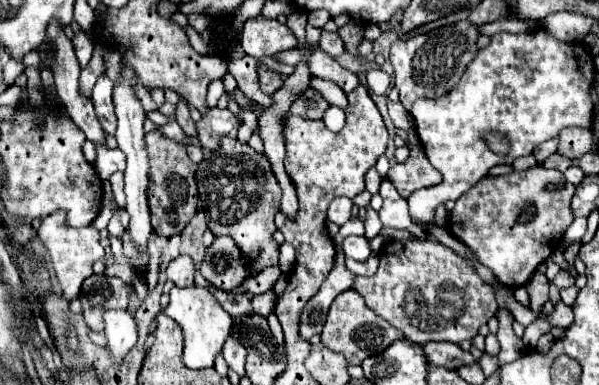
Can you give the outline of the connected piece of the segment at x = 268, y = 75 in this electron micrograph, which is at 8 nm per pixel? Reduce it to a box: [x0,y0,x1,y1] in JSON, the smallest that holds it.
[257,66,285,94]

